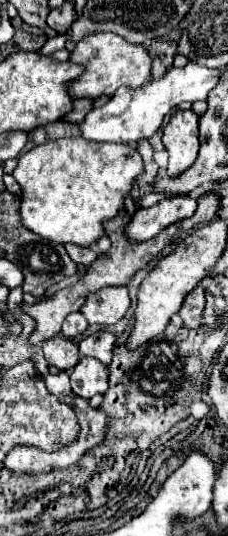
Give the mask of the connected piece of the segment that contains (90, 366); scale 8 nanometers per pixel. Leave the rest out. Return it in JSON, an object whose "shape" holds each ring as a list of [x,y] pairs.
{"shape":[[[81,358],[71,370],[71,390],[81,398],[91,398],[107,390],[107,366],[97,358]]]}

